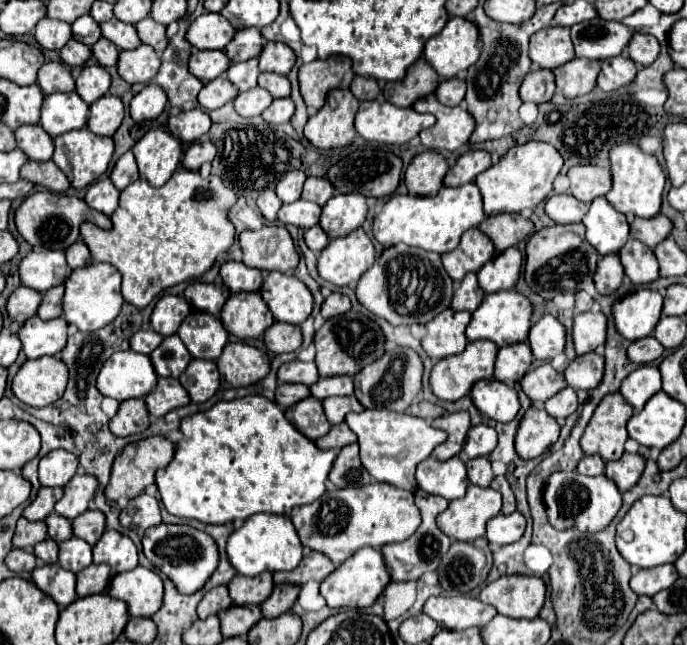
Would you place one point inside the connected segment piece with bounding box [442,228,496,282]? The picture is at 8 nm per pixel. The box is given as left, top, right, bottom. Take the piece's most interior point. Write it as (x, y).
(475, 249)

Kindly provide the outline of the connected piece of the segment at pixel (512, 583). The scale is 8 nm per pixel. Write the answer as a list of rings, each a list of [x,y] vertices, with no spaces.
[[[500,576],[486,584],[480,600],[510,618],[536,618],[544,606],[546,584],[538,576]]]

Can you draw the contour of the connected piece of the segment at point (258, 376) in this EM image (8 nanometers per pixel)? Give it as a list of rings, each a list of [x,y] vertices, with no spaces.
[[[244,342],[226,344],[224,352],[216,360],[222,384],[230,388],[242,388],[260,382],[270,372],[270,362],[266,352],[248,346]]]

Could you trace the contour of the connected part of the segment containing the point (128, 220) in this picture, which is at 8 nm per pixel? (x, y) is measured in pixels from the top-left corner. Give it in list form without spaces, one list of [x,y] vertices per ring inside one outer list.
[[[178,168],[172,174],[172,178],[160,188],[150,186],[146,180],[138,180],[132,182],[126,190],[122,190],[120,206],[110,216],[114,224],[112,230],[102,230],[92,222],[84,222],[80,226],[80,234],[86,246],[90,248],[94,262],[108,262],[118,268],[118,272],[122,274],[124,300],[134,304],[136,308],[146,308],[166,288],[176,286],[180,282],[196,280],[202,274],[206,274],[214,266],[216,258],[234,244],[236,228],[228,220],[228,210],[236,202],[238,202],[236,192],[224,186],[220,176],[202,178],[200,172]]]

